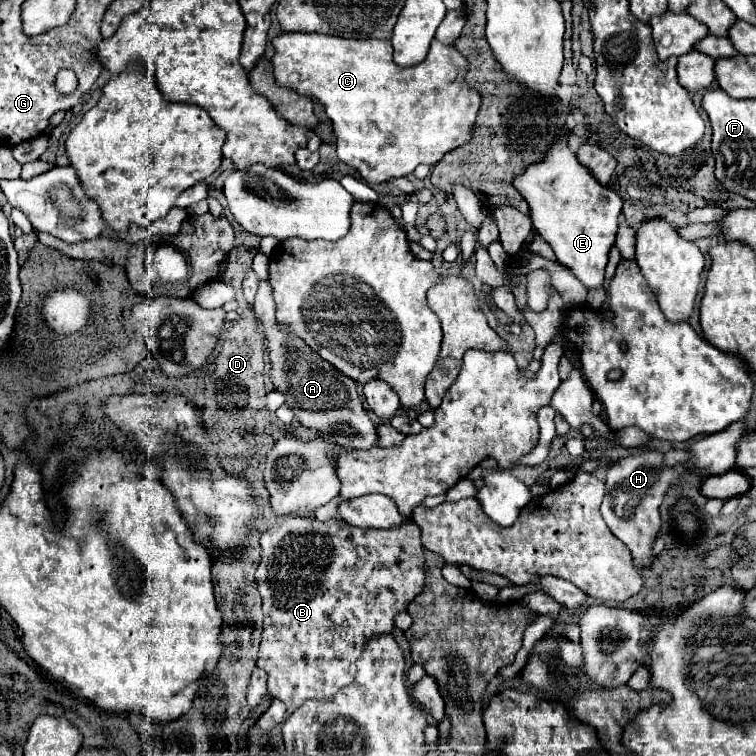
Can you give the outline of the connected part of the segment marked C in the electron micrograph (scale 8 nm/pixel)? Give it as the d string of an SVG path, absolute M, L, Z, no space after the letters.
M281 33L273 39L273 69L277 83L317 97L327 109L337 135L337 155L353 167L369 185L379 185L395 177L405 177L421 163L437 165L445 153L471 141L475 119L481 107L477 89L465 83L467 59L451 45L433 41L421 65L399 67L393 63L391 41L383 39L339 39L319 33Z

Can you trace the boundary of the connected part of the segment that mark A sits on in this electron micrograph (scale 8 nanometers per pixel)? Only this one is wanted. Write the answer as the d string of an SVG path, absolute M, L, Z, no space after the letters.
M261 281L259 291L255 295L253 311L257 319L263 323L263 331L267 335L267 349L271 357L271 381L277 391L285 395L285 403L295 413L295 421L301 425L317 427L325 435L333 437L341 447L351 449L371 449L377 445L377 427L369 417L363 401L357 393L357 385L353 379L339 373L331 363L321 359L313 349L309 349L301 339L293 337L287 329L279 327L275 321L275 303L271 295L269 281Z

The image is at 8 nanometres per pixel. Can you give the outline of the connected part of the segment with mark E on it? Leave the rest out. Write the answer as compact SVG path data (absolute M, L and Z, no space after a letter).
M567 137L565 141L557 141L543 161L533 163L517 177L515 187L529 203L533 227L551 245L557 261L587 289L601 289L609 251L617 237L617 217L623 207L621 197L581 167L575 153L567 147Z

